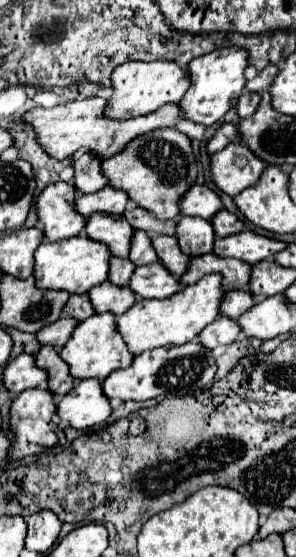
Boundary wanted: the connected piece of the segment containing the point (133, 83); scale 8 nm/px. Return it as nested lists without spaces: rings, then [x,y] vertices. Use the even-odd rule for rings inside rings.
[[[127,61],[125,65],[119,65],[113,71],[111,83],[113,95],[107,101],[105,117],[131,119],[149,115],[167,103],[179,103],[183,99],[183,93],[187,91],[187,71],[175,65],[173,61],[155,61],[155,63]]]

